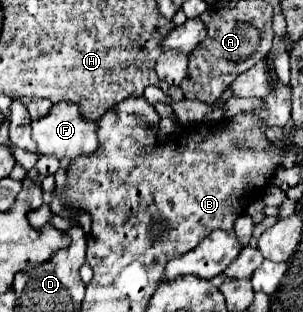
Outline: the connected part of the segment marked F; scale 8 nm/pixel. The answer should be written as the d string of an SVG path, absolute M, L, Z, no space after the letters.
M57 102L51 106L49 114L33 120L33 140L37 142L37 148L41 154L53 154L59 160L63 158L77 158L83 154L91 154L97 148L97 122L89 122L81 112L77 104L71 102Z

